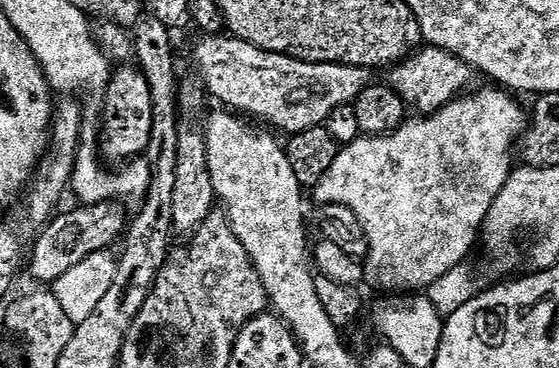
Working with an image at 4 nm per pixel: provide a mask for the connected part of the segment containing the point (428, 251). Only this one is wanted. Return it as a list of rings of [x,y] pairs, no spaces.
[[[487,85],[491,87],[483,87],[480,91],[472,90],[470,93],[464,93],[459,96],[458,99],[452,100],[451,103],[446,103],[440,111],[434,111],[432,115],[425,115],[422,117],[411,117],[415,119],[408,118],[403,124],[399,126],[398,129],[391,135],[373,135],[370,137],[360,137],[358,139],[353,140],[351,143],[346,144],[342,149],[337,153],[337,157],[333,161],[333,165],[329,165],[329,173],[325,173],[325,177],[321,177],[321,181],[315,188],[313,188],[313,195],[315,195],[315,199],[319,205],[326,204],[339,204],[344,206],[345,209],[352,210],[353,213],[356,214],[357,221],[361,224],[364,229],[364,237],[368,239],[368,253],[365,258],[365,262],[362,264],[363,266],[363,278],[365,280],[366,285],[368,284],[371,287],[376,287],[377,292],[379,293],[423,293],[426,292],[427,287],[429,285],[433,285],[433,281],[437,281],[437,277],[445,277],[445,273],[449,273],[454,267],[460,266],[464,262],[463,259],[467,254],[471,251],[471,245],[475,241],[475,237],[477,235],[477,229],[479,227],[482,228],[487,221],[487,214],[489,213],[489,209],[493,209],[493,201],[497,201],[497,193],[501,191],[503,186],[505,185],[505,181],[511,176],[513,170],[513,162],[511,163],[511,155],[513,159],[513,152],[516,150],[517,144],[529,122],[528,112],[525,110],[523,112],[523,107],[518,103],[516,96],[514,94],[508,93],[506,90],[500,89],[495,85]]]

